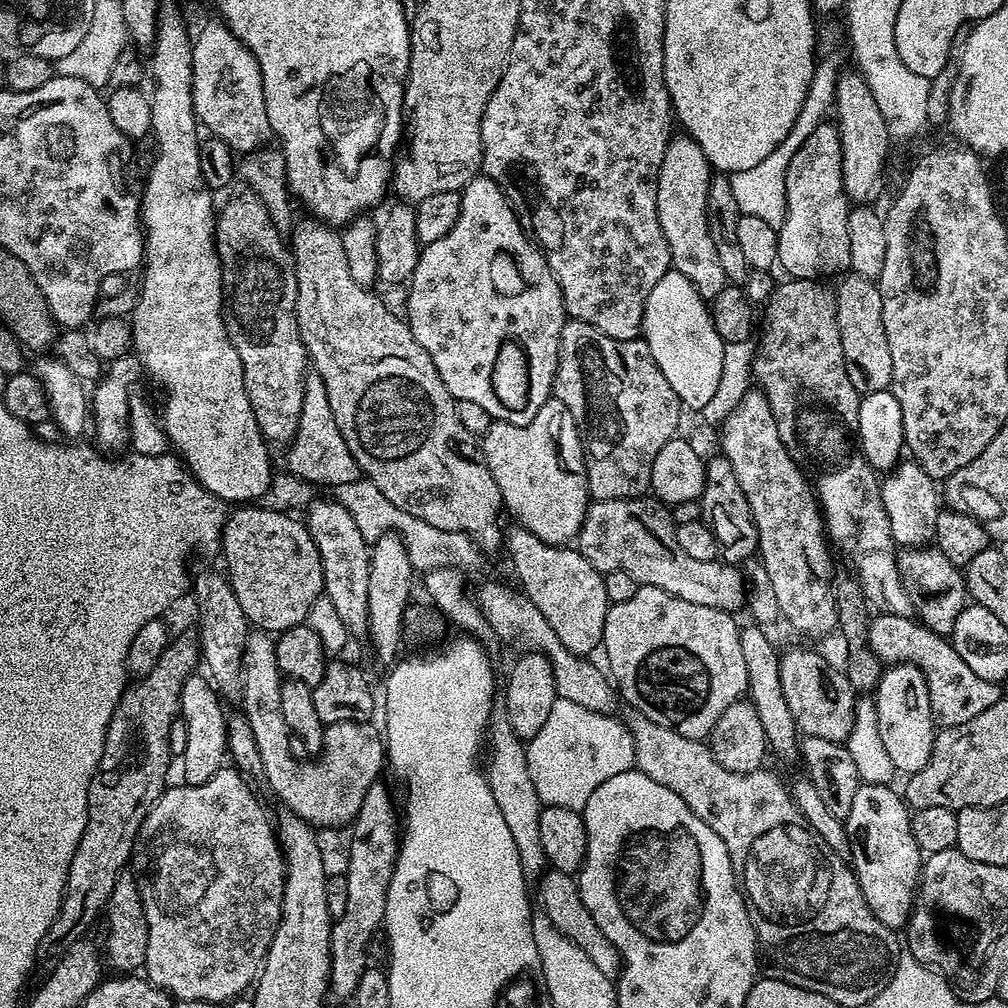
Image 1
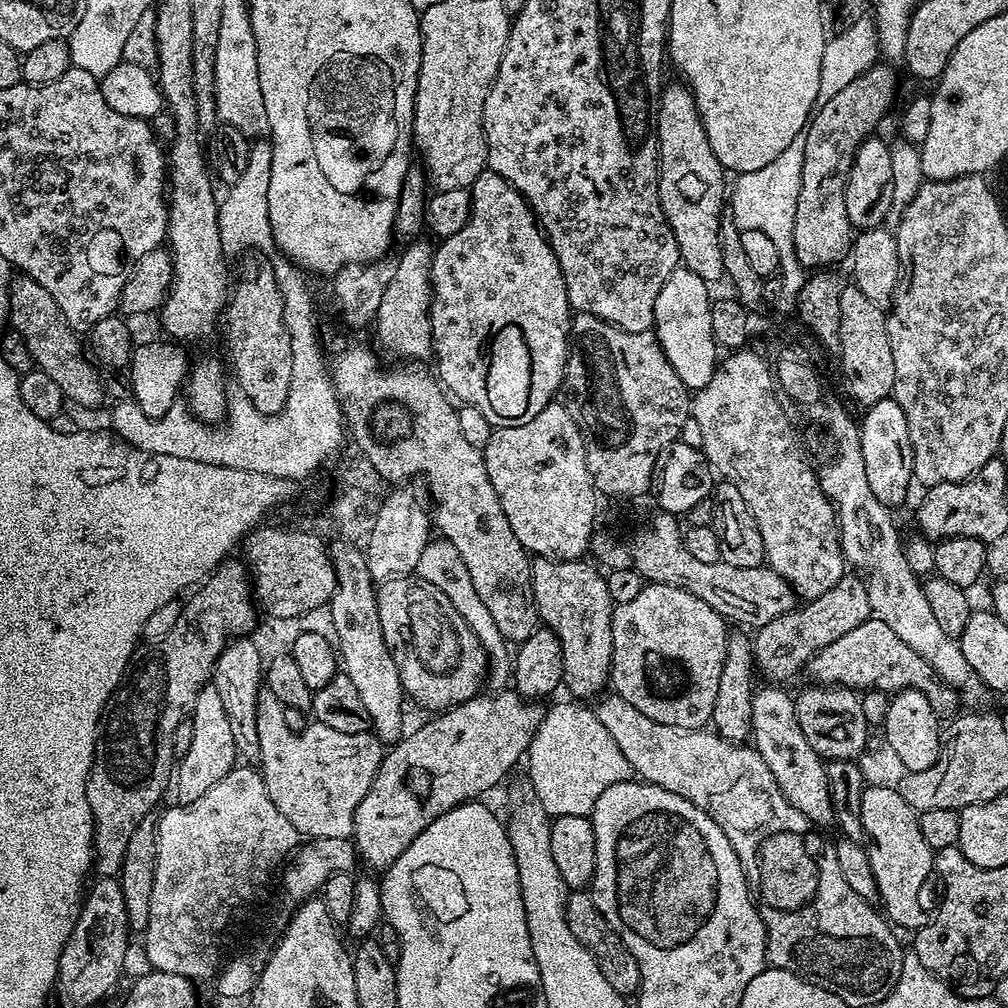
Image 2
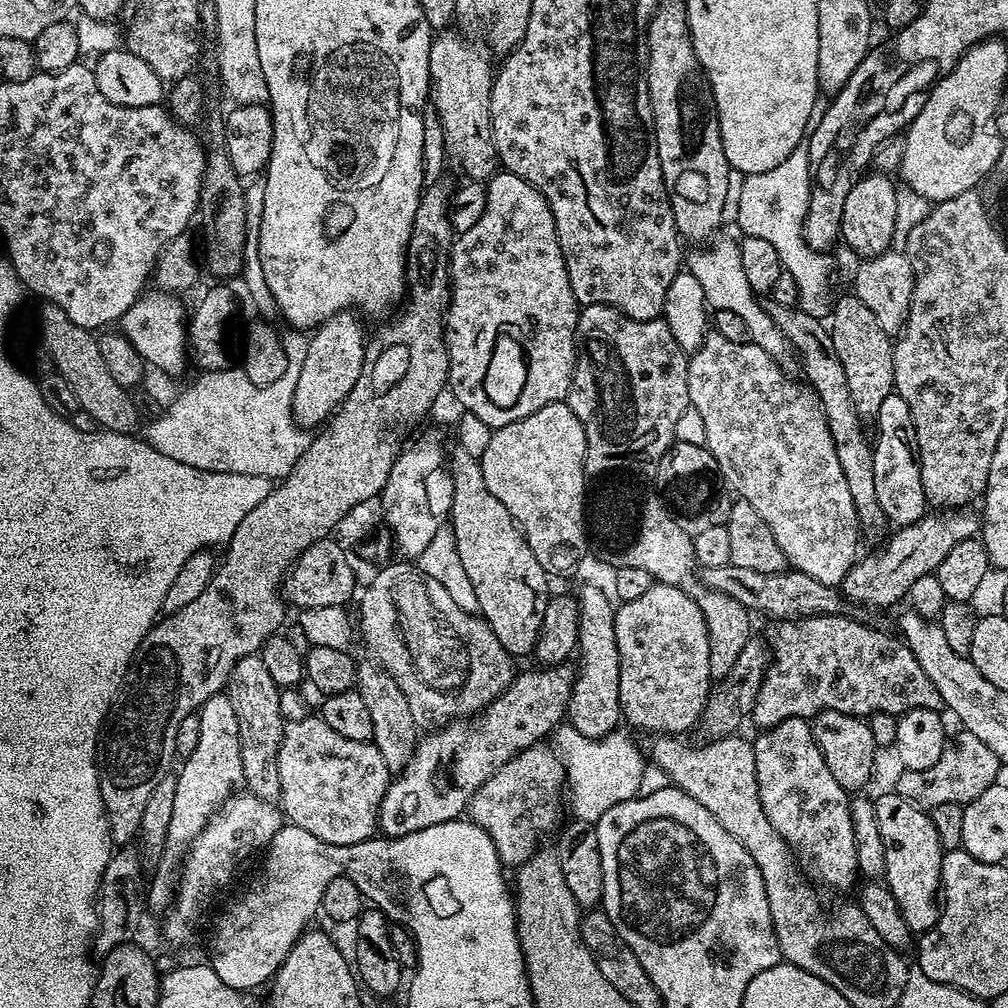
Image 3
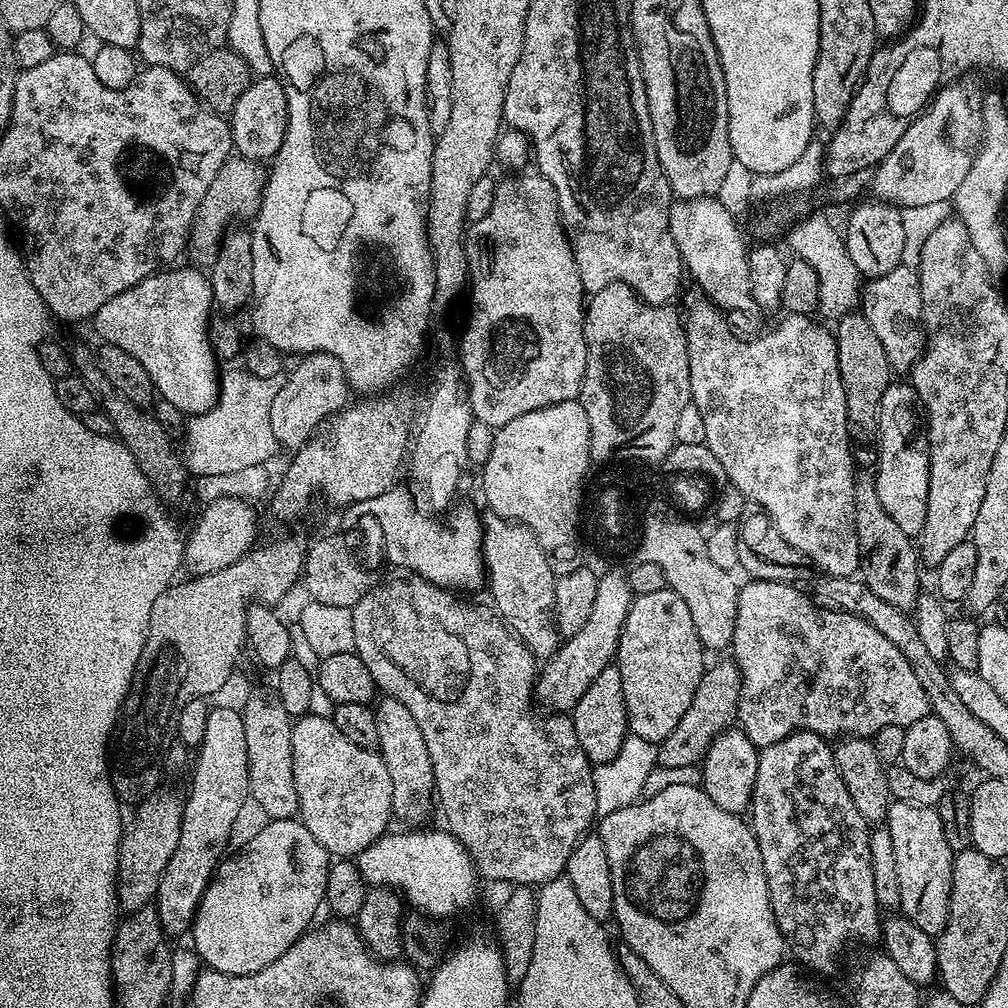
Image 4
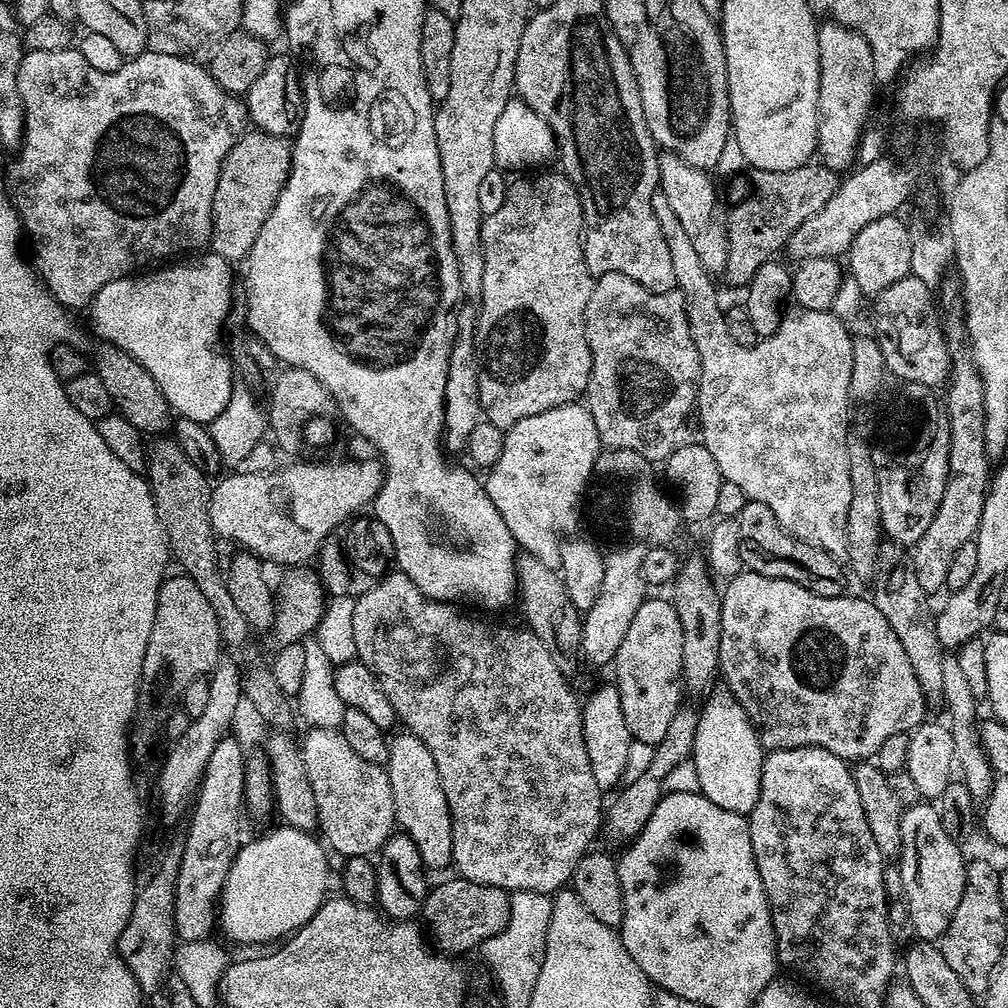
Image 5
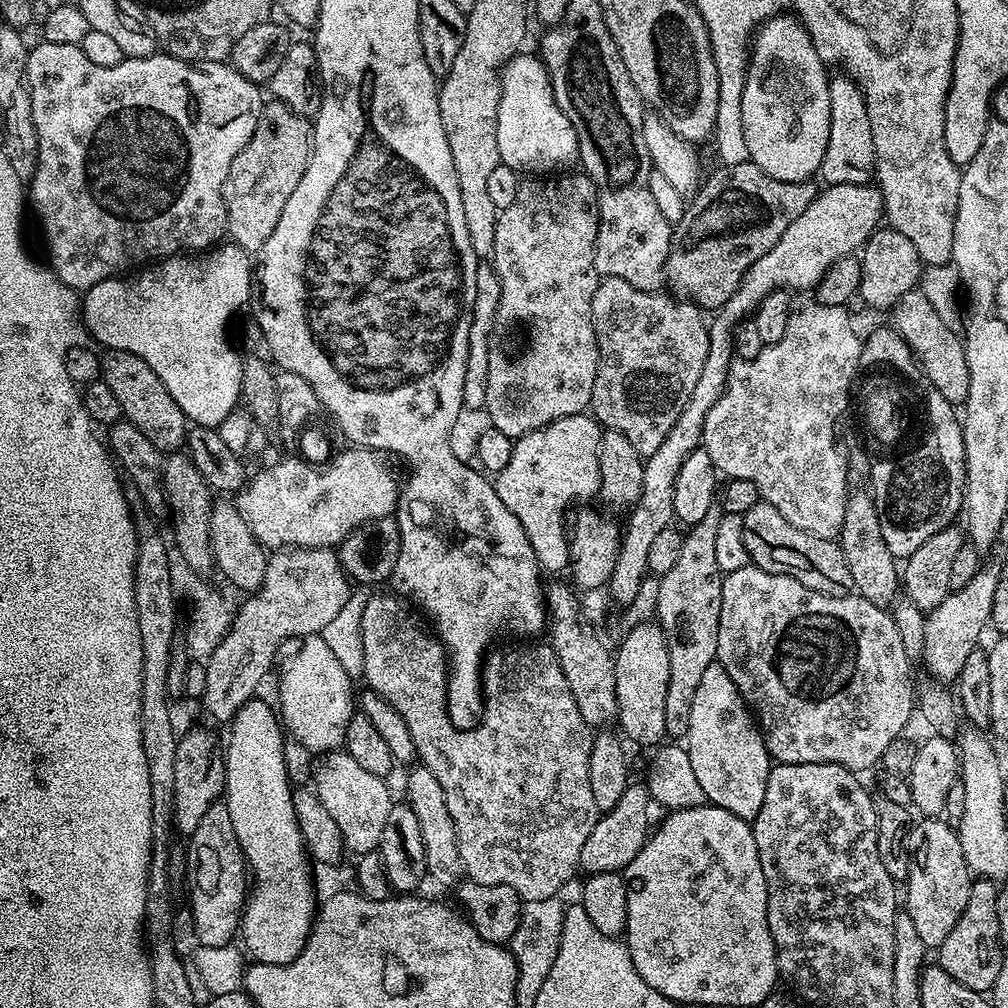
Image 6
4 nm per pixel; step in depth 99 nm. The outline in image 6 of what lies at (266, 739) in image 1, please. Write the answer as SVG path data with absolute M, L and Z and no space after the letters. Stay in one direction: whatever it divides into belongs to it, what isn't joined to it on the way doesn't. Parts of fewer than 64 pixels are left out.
M333 750L319 761L314 772L314 791L320 798L320 804L326 806L326 814L334 818L340 831L340 839L349 853L363 854L379 849L382 828L394 803L394 797L388 793L385 777L369 774L358 766L354 758L343 750Z

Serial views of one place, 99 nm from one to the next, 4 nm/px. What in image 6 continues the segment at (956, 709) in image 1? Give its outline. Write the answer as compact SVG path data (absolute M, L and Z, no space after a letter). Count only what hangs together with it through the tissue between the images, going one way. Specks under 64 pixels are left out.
M749 562L742 570L734 570L724 576L722 582L722 610L718 618L718 663L734 678L734 686L742 694L742 698L754 713L754 719L764 736L764 745L769 757L778 764L805 764L806 762L830 762L840 764L851 772L864 774L867 768L877 767L882 754L886 754L886 746L894 742L894 738L905 735L904 727L908 724L912 712L914 716L914 682L912 684L912 668L898 626L893 620L891 611L874 606L859 594L846 596L827 596L821 592L802 586L794 578L786 574L770 574Z

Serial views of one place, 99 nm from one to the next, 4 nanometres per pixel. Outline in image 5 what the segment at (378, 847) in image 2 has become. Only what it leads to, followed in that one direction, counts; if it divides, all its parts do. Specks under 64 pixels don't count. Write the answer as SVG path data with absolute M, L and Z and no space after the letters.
M628 542L625 548L616 548L604 556L602 586L598 598L588 612L583 613L580 626L580 652L592 664L611 665L616 659L618 646L626 638L626 630L634 619L638 606L646 598L646 585L642 574L642 562L646 548L640 542Z

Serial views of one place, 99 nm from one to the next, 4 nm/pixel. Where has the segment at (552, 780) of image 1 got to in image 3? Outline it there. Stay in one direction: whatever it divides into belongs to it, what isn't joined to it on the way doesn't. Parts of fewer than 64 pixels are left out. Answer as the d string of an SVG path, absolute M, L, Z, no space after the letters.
M567 722L556 729L554 747L564 764L566 804L572 807L571 815L575 819L595 825L610 806L618 806L618 802L626 802L636 795L646 756L640 753L639 746L630 737L622 733L617 730L595 740Z

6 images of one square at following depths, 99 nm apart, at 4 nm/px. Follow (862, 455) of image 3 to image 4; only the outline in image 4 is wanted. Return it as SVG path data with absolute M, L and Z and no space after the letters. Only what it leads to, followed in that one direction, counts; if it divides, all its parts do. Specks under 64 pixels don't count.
M859 473L856 477L855 494L855 529L858 531L860 552L860 574L873 593L890 606L904 611L911 611L922 593L920 587L920 560L913 539L904 534L894 518L887 514L879 501L875 477Z

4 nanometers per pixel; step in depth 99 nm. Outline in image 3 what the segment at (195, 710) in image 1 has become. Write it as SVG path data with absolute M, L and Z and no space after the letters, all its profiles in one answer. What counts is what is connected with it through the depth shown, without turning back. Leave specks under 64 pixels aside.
M227 694L211 696L198 709L200 733L198 746L189 756L183 757L181 768L176 772L174 814L171 815L169 832L166 834L164 852L154 864L156 873L151 873L146 888L146 908L149 913L163 914L172 905L178 873L185 856L194 841L208 825L208 819L217 808L244 784L242 750L239 748L238 718L234 718L234 706L230 706Z

